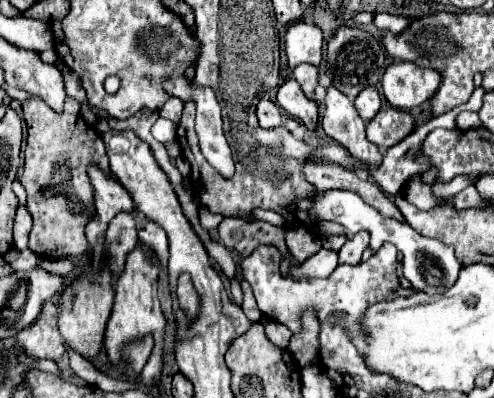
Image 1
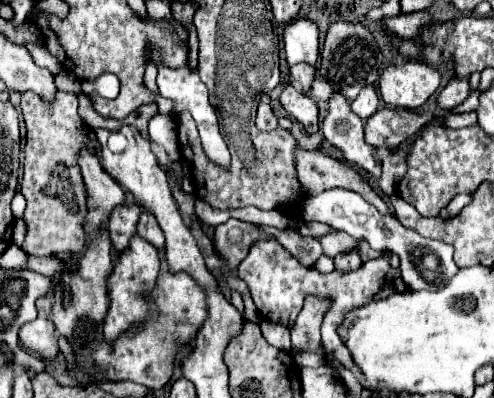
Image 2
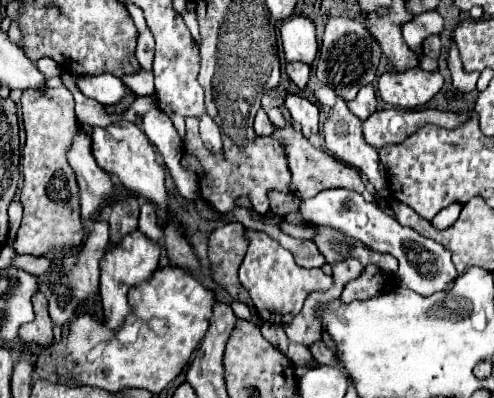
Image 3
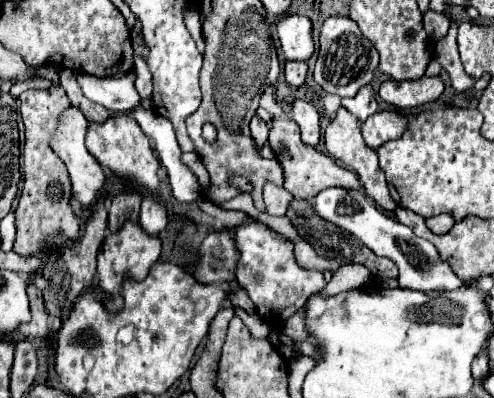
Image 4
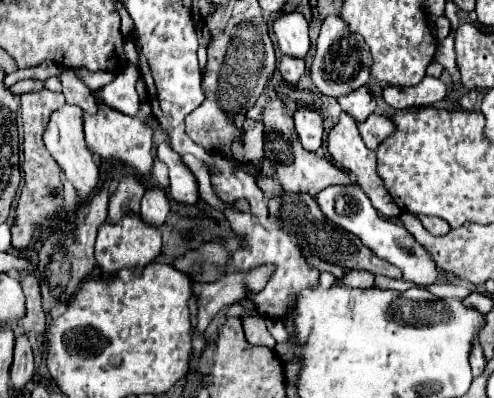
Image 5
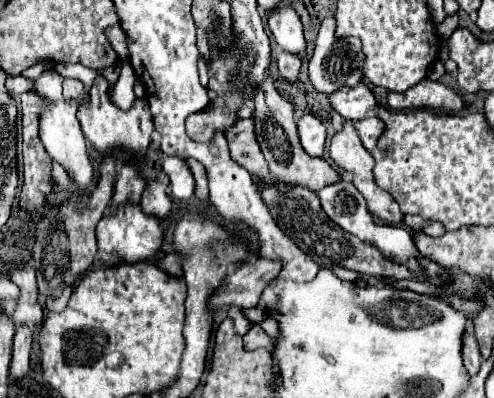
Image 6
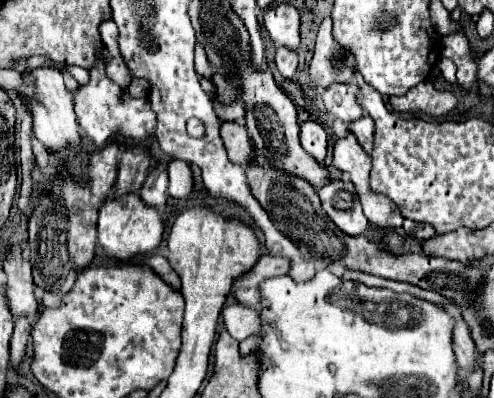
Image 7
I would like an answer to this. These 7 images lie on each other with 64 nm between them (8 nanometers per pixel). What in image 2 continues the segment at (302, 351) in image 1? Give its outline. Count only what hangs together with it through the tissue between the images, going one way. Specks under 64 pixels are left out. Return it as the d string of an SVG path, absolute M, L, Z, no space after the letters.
M310 296L304 300L304 308L290 330L292 348L316 350L320 346L320 324L330 308L330 300L320 296Z

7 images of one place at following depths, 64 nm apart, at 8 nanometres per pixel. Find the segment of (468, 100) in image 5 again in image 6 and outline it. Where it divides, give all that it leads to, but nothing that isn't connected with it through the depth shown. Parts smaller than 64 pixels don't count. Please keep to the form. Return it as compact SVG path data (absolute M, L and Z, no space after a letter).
M424 78L416 86L412 86L408 92L388 92L388 106L394 110L404 108L422 108L422 110L446 110L446 112L457 112L464 108L462 98L446 88L440 82L434 82L430 78Z

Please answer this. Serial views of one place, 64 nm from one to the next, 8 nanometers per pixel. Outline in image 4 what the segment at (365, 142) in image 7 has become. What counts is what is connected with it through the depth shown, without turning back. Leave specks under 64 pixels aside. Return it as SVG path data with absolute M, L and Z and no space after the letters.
M376 112L372 114L366 122L362 122L362 136L364 142L376 150L380 144L388 142L388 140L396 140L404 134L408 118L398 114L398 112Z

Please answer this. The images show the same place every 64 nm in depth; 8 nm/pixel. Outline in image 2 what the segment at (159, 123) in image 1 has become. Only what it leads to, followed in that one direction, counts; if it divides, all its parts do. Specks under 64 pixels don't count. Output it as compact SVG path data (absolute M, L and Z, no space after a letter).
M160 112L156 116L152 116L150 122L148 122L148 136L150 136L150 142L156 142L156 144L164 146L170 162L180 160L180 154L178 154L178 126L176 126L176 120L172 116L164 116Z

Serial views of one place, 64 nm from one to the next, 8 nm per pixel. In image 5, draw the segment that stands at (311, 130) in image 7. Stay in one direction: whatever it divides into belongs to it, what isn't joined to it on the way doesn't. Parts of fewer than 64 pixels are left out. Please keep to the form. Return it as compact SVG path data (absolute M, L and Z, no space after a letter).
M298 108L294 114L294 122L296 122L296 132L300 136L302 146L308 152L316 152L322 146L322 138L324 138L322 118L308 108Z

